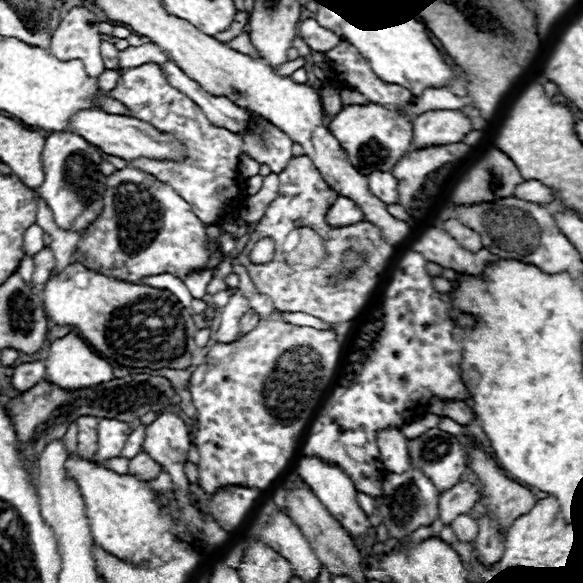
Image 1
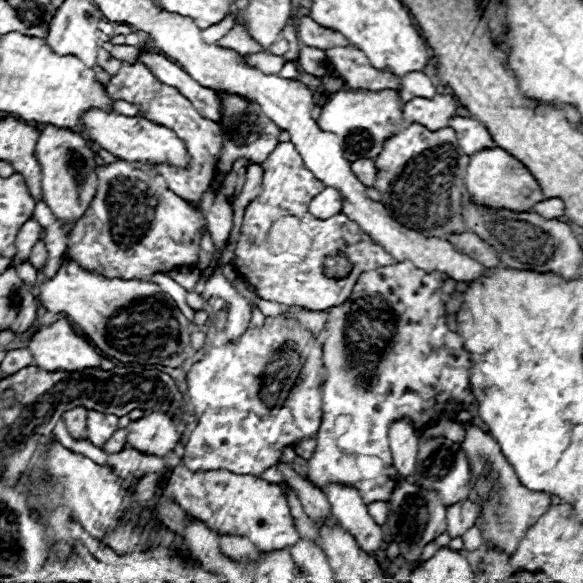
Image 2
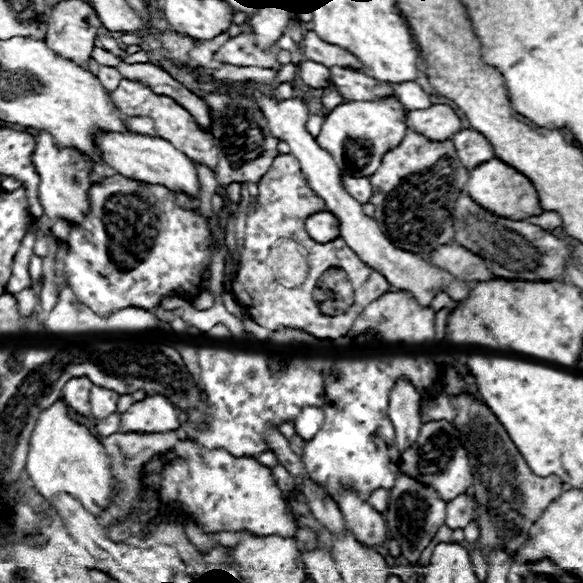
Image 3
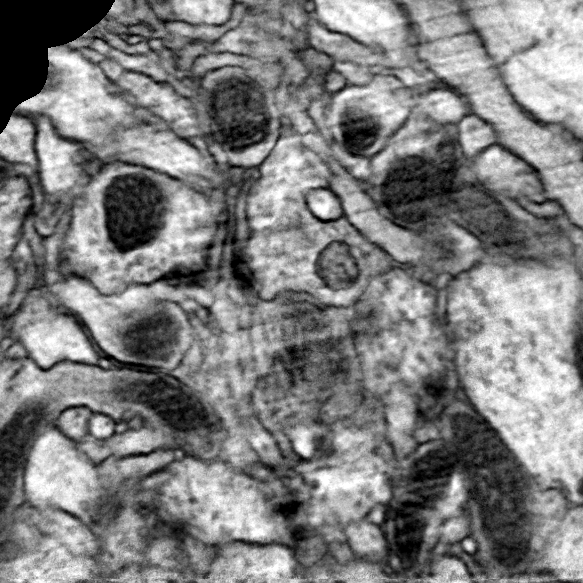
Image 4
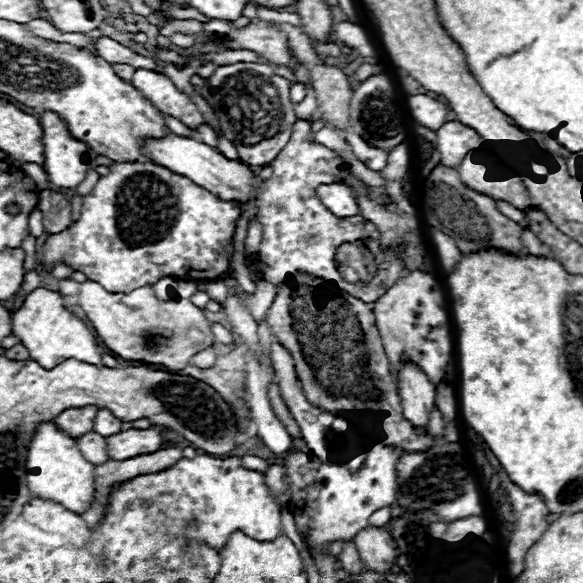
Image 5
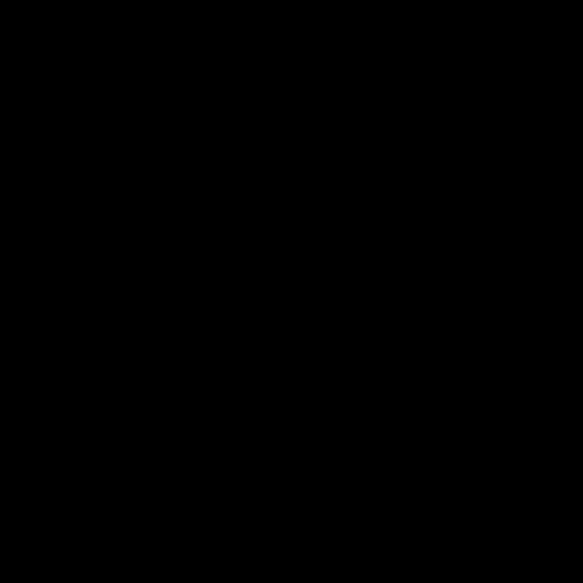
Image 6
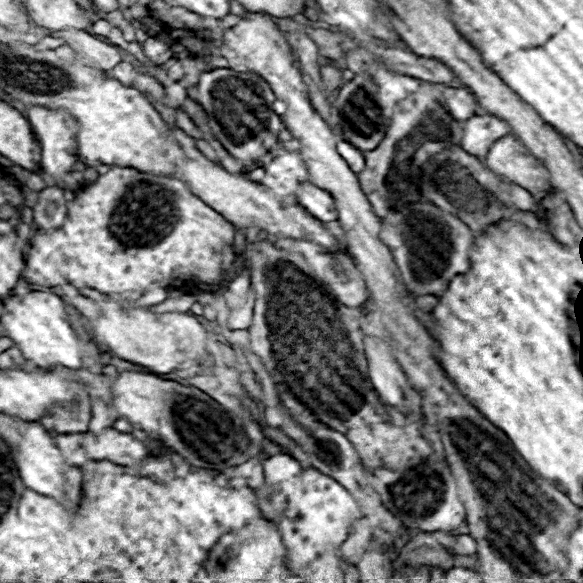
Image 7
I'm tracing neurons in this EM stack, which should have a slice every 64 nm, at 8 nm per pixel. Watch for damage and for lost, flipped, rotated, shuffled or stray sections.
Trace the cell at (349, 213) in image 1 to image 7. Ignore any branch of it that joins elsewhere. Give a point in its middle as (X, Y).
(318, 204)

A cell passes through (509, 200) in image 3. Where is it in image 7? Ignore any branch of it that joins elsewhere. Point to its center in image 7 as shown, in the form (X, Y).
(508, 157)

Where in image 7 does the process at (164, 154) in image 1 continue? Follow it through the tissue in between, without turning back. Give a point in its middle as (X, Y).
(247, 204)

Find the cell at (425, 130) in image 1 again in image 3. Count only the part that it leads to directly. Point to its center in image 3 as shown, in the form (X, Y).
(438, 123)

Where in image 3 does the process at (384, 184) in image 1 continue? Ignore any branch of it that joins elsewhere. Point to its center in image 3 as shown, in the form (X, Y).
(361, 189)

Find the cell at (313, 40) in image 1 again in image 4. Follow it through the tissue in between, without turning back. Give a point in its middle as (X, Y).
(339, 46)

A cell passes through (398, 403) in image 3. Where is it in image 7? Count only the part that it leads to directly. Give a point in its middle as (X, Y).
(389, 377)

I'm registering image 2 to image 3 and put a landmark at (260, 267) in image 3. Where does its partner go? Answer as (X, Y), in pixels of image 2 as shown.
(262, 245)

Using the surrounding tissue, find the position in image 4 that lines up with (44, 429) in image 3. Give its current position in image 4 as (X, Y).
(41, 454)

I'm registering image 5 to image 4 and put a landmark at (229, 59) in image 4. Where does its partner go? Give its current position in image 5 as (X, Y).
(242, 55)

